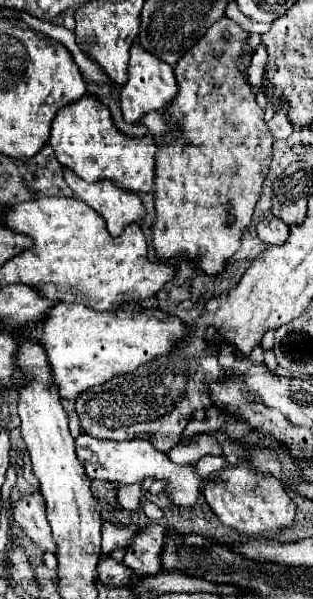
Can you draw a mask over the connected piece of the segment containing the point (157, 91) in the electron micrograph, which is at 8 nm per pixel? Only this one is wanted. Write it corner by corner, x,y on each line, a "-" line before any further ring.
132,45
130,65
128,65
128,81
120,89
120,107
124,113
124,121
136,123
136,121
140,121
140,117
144,113
164,109
174,99
176,93
178,93
178,87
176,87
172,67
168,63
156,59
152,53
144,51
140,45

